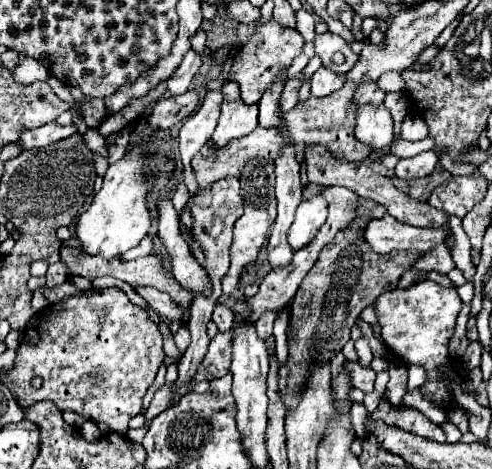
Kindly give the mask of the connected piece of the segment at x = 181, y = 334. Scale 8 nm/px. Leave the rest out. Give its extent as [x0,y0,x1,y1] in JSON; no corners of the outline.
[173,326,191,352]

